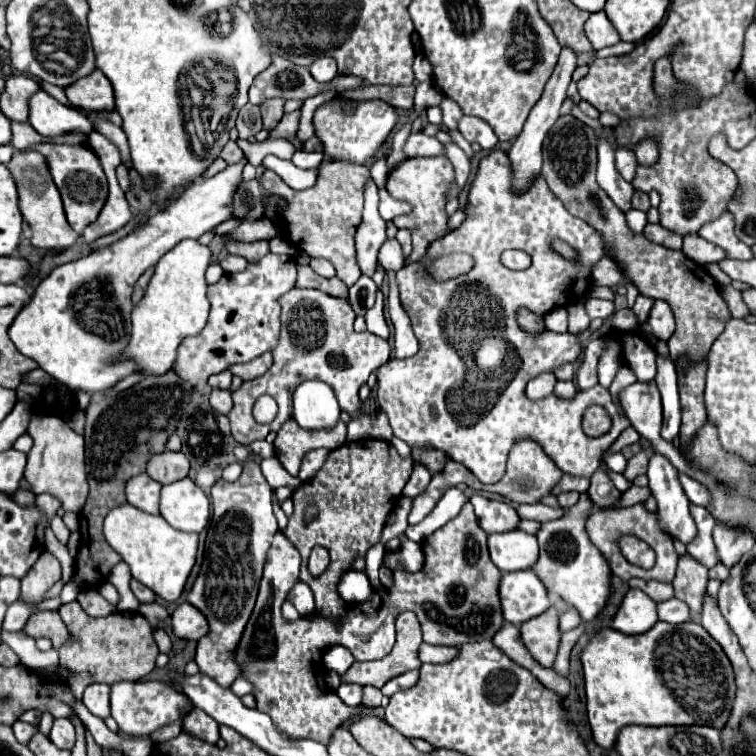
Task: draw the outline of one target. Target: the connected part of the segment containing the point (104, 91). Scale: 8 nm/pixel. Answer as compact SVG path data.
M95 69L89 77L79 79L75 85L69 85L65 95L75 107L87 111L111 111L115 107L111 83L99 69Z

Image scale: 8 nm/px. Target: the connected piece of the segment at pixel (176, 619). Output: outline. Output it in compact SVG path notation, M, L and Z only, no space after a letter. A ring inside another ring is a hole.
M183 603L171 615L173 633L181 639L201 639L209 633L209 623L203 613L191 603Z

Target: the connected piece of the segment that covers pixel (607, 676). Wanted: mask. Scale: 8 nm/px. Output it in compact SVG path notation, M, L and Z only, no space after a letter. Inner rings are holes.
M659 621L655 623L653 629L649 629L647 633L641 635L625 635L617 629L601 629L583 649L581 653L581 663L583 663L583 673L585 673L585 691L587 691L587 715L589 715L589 725L593 731L593 739L597 745L611 749L617 741L617 733L621 727L629 725L629 723L641 723L641 725L709 725L715 729L723 729L729 721L731 709L733 709L733 701L735 701L735 693L737 693L737 685L735 685L735 673L733 673L733 665L729 661L729 657L725 655L725 651L721 649L721 645L695 621L687 621L687 623L667 623L667 621Z

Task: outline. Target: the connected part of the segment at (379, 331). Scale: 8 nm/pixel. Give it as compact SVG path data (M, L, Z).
M378 289L376 293L375 307L372 307L367 311L365 315L365 321L367 321L367 331L387 339L389 337L389 327L384 316L386 297L383 292Z

